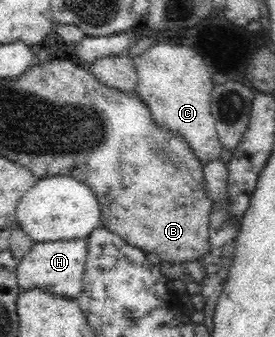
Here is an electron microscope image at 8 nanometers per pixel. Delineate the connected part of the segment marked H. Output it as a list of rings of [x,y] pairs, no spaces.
[[[87,238],[35,242],[31,249],[18,261],[16,272],[19,289],[43,286],[47,290],[53,290],[53,293],[76,299],[82,290],[86,261]]]

